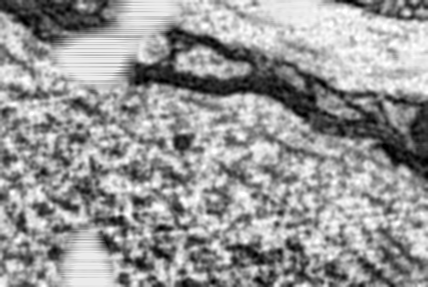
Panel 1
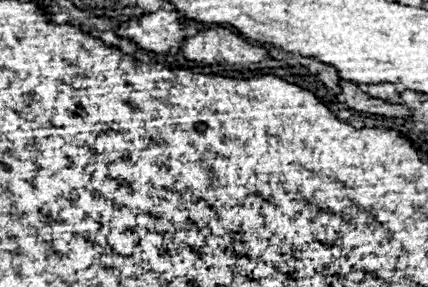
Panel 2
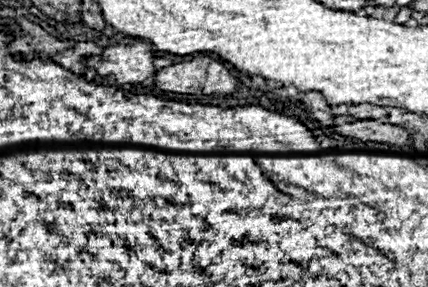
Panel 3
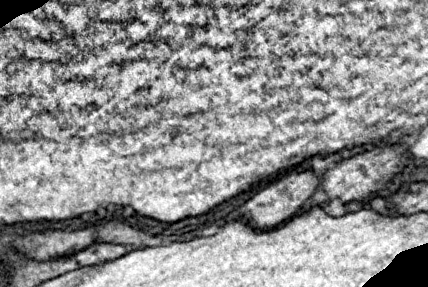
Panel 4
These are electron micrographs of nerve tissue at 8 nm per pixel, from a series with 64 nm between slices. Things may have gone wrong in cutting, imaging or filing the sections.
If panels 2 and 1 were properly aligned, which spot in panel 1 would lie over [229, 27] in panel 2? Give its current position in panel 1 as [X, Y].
[208, 41]

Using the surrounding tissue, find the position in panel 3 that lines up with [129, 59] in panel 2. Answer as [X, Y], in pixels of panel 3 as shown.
[110, 90]

